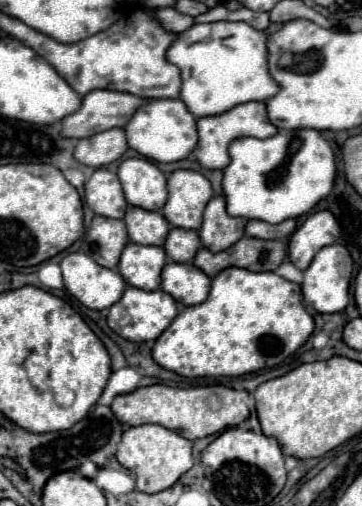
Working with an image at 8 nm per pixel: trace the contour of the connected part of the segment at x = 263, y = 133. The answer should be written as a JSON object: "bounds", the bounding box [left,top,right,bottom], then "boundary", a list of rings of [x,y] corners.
{"bounds":[192,102,278,170],"boundary":[[[246,102],[246,104],[238,104],[232,110],[224,112],[224,114],[216,114],[216,116],[204,116],[198,118],[196,122],[198,126],[198,144],[192,150],[192,154],[196,156],[196,160],[210,170],[222,170],[228,162],[228,144],[236,138],[242,136],[254,136],[254,138],[266,138],[266,136],[274,136],[274,132],[278,132],[266,116],[266,106],[262,102]]]}

